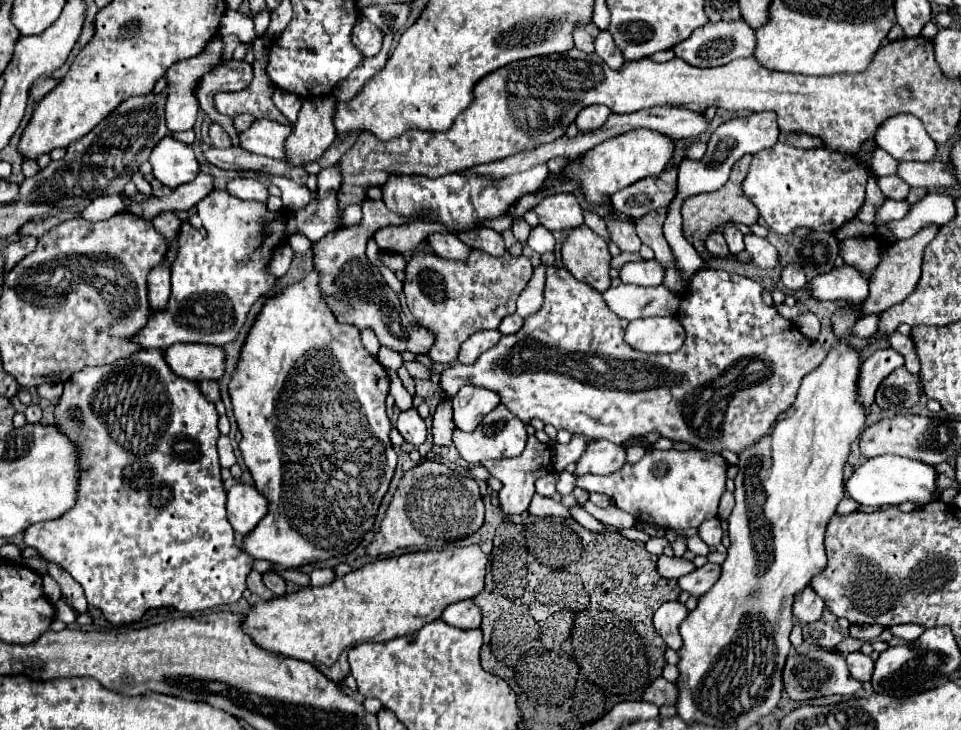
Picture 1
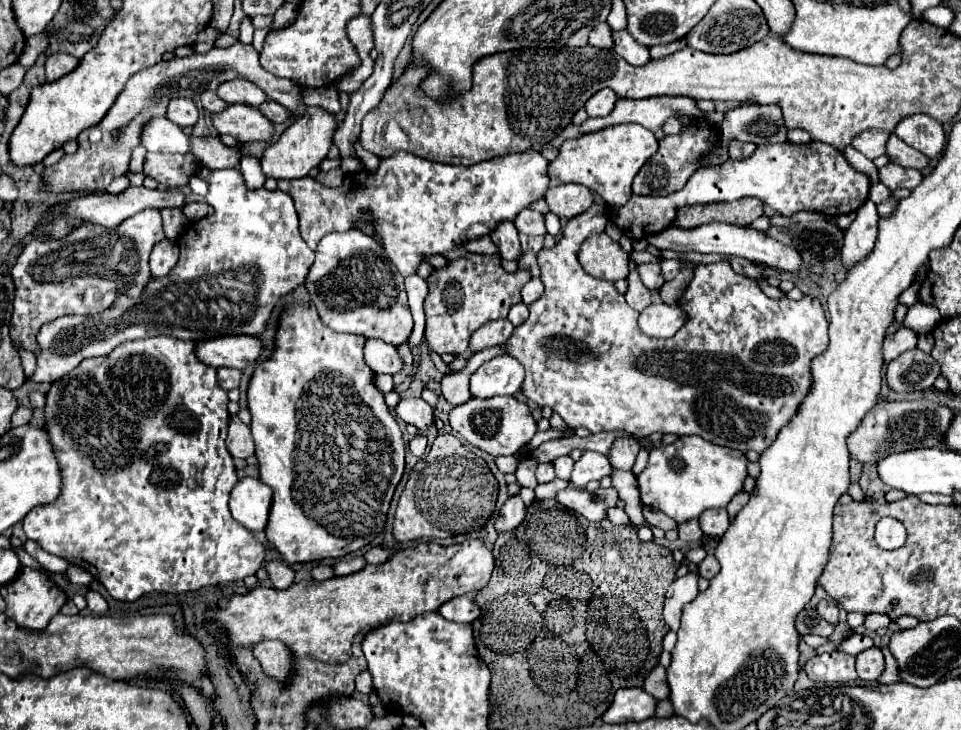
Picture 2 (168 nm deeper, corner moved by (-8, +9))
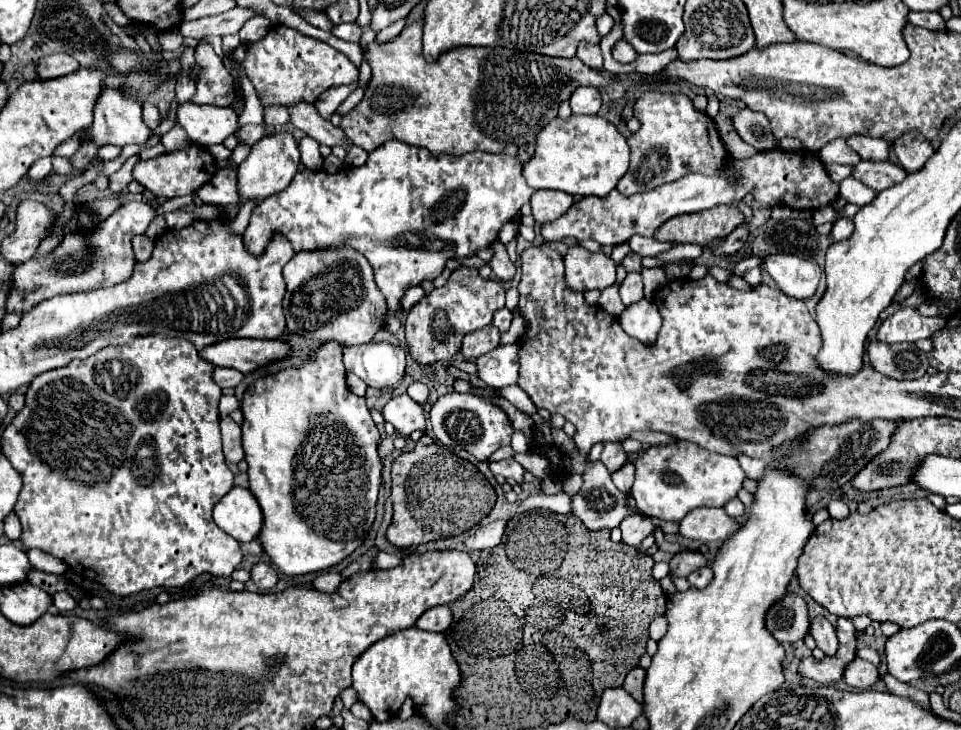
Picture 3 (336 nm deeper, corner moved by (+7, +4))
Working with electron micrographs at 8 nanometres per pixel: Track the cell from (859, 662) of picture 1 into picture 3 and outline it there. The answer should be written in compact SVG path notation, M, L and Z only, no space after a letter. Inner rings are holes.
M855 658L855 660L845 668L843 680L845 680L847 686L865 690L865 688L873 686L873 684L879 680L879 672L877 672L877 668L875 668L871 662L861 660L861 658Z

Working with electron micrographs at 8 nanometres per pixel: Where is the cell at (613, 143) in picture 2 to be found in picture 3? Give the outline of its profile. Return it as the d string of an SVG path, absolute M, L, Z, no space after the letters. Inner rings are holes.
M571 116L569 120L555 118L537 134L537 148L535 156L523 164L523 176L527 184L535 190L561 190L573 196L597 196L605 198L617 182L625 176L629 168L629 144L627 138L605 118L601 116Z

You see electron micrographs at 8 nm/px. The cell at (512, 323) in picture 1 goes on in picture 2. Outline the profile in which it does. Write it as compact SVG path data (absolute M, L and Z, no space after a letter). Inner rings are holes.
M516 303L508 313L508 319L512 321L512 325L520 325L526 317L528 317L528 307L524 303Z

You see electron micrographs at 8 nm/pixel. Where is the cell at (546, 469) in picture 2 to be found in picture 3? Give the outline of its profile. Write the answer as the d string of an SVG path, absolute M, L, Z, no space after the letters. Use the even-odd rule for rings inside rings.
M513 458L509 460L497 460L497 462L489 462L489 468L493 474L499 474L503 478L513 478L517 484L523 484L523 466L519 462L515 462Z

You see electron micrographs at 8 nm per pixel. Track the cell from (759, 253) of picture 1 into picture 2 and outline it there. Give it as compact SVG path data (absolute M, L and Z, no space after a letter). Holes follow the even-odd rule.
M712 223L712 225L700 225L696 229L678 229L678 227L668 227L662 233L654 233L650 237L646 237L650 245L658 247L658 249L670 249L670 251L678 251L678 253L686 253L686 251L698 251L698 253L724 253L724 255L736 255L736 257L744 257L752 263L764 263L770 265L774 269L786 271L786 273L796 273L802 265L802 257L794 247L782 245L778 241L774 241L772 237L768 237L762 231L750 229L750 227L736 227L736 225L720 225L720 223Z

